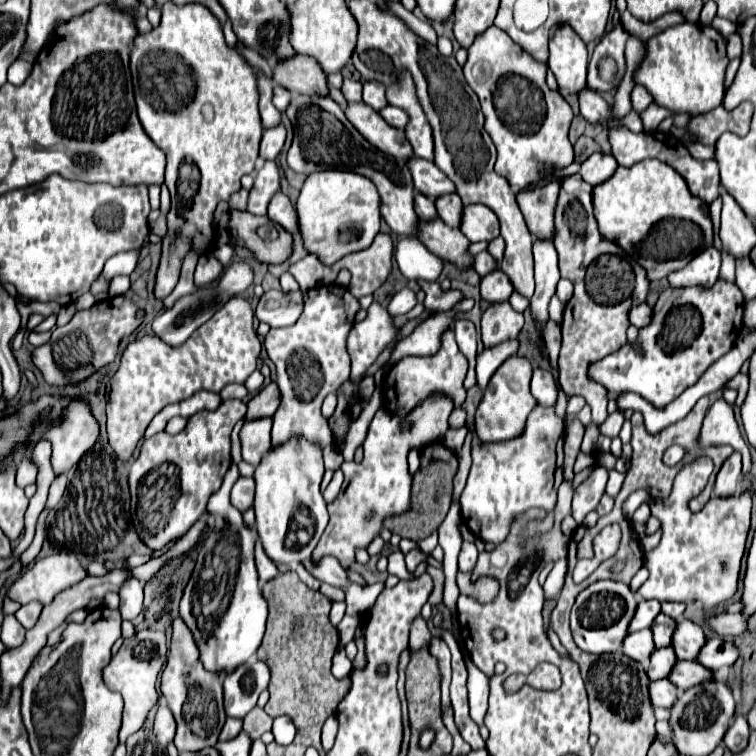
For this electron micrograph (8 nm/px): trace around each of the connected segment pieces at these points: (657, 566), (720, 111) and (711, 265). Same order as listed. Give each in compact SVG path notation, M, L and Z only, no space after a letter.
M677 483L673 487L673 493L667 499L651 499L649 505L651 505L651 513L661 521L663 537L655 549L645 553L645 567L649 569L651 575L639 587L637 595L643 599L657 599L657 601L683 601L683 603L699 601L707 617L725 611L737 593L741 559L745 555L747 533L751 527L751 507L753 507L751 491L743 491L741 495L733 495L733 497L713 495L701 511L693 513L687 507L683 495L679 493L679 483Z
M741 103L733 111L727 111L723 105L719 105L717 109L711 109L709 113L701 113L701 117L691 117L687 129L699 143L715 145L715 141L725 131L747 135L751 113L753 113L751 103Z
M715 247L701 251L687 267L673 271L667 279L671 287L709 287L719 279L721 253Z

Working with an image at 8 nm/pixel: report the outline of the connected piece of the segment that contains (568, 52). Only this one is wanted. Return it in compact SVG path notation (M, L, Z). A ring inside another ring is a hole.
M559 25L549 41L549 69L557 79L559 91L581 93L587 87L587 63L587 49L581 37L569 25Z

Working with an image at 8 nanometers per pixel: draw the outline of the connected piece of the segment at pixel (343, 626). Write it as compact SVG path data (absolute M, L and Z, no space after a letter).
M345 599L346 603L346 613L343 620L337 626L337 631L339 633L339 646L344 647L354 639L354 635L359 624L360 618L355 619L355 617L349 617L347 615L347 609L349 609L349 601Z

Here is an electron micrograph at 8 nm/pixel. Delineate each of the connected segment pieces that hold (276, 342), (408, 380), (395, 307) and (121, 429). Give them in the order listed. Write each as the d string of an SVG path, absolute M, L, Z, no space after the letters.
M321 285L321 287L309 289L305 293L305 309L295 325L285 327L285 329L271 329L265 335L265 349L269 353L269 359L275 365L277 385L281 389L281 405L273 415L273 431L271 431L271 437L273 437L271 447L273 449L277 445L283 445L285 441L289 441L289 437L305 437L307 441L317 441L317 445L321 445L321 447L327 447L329 443L333 443L329 419L325 419L321 415L321 403L329 393L337 391L343 381L349 379L351 357L347 351L347 335L355 323L353 317L357 313L357 309L359 309L359 303L349 293L349 289L337 287L337 285Z
M449 327L447 331L443 331L441 335L441 347L435 355L429 357L415 357L415 355L407 355L401 361L397 361L389 373L383 379L383 393L381 393L381 401L383 407L397 415L401 421L401 429L409 431L409 413L421 403L425 401L425 397L429 397L429 393L445 393L445 397L449 397L453 401L455 407L461 407L467 391L463 387L463 379L467 373L467 361L465 355L459 351L457 343L455 343L455 333Z
M401 289L401 291L397 291L397 293L391 297L387 311L389 311L389 315L397 315L397 317L393 317L393 321L395 321L397 327L401 327L401 325L405 325L409 319L419 317L419 315L425 311L423 305L417 305L417 307L415 307L415 305L417 305L415 293L413 293L411 289Z
M241 297L229 299L207 323L203 323L179 347L169 347L157 335L145 335L133 343L129 343L121 355L121 365L119 365L117 373L109 379L109 387L107 387L107 397L109 397L107 399L107 435L109 435L109 445L117 453L119 461L129 463L133 459L133 451L135 451L137 443L143 439L145 429L149 427L151 419L165 405L183 401L201 389L219 393L229 383L245 383L247 377L257 369L259 353L261 353L261 343L259 343L259 335L253 327L253 309Z

